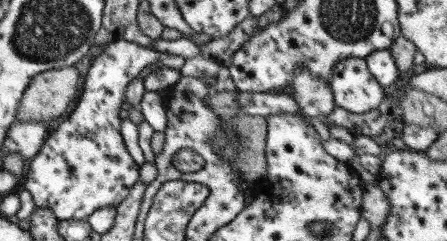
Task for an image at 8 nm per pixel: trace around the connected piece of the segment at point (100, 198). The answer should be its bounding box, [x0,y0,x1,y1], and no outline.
[20,40,184,220]

